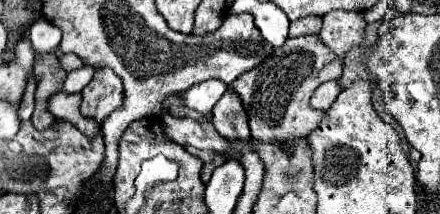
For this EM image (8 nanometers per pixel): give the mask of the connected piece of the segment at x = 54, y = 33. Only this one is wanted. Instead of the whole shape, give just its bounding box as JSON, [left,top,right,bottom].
[29,19,61,57]

